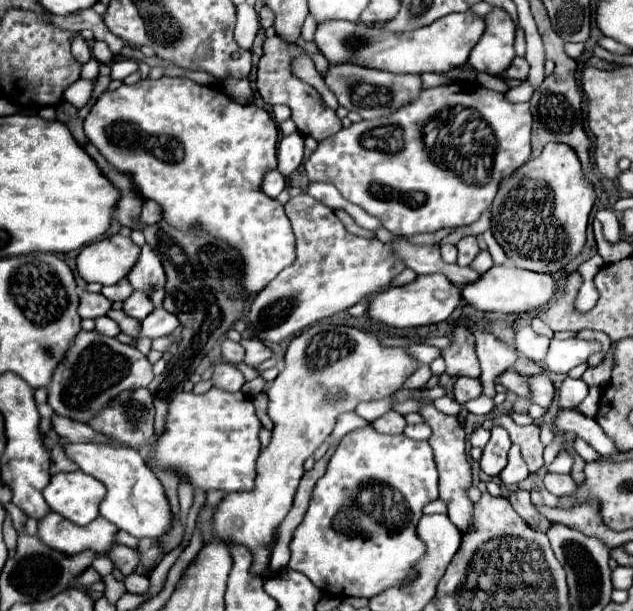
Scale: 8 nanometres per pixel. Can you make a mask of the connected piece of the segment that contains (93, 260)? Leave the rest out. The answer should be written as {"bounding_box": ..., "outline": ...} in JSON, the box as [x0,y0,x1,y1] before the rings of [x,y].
{"bounding_box":[76,235,140,285],"outline":[[[112,235],[82,247],[76,267],[86,283],[114,285],[132,269],[138,255],[140,247],[130,237]]]}

